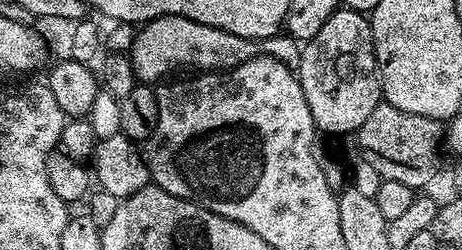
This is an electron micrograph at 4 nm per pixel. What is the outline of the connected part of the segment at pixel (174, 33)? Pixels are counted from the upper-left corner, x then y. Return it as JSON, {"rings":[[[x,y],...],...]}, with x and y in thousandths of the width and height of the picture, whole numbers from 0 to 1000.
{"rings":[[[344,68],[318,88],[297,128],[281,224],[297,312],[312,332],[338,332],[372,300],[379,276],[491,284],[541,236],[569,224],[602,236],[619,252],[619,268],[641,284],[654,252],[654,180],[615,124],[593,148],[578,148],[571,164],[552,164],[532,156],[524,140],[498,140],[498,124],[481,124],[446,92],[420,92],[420,76]]]}

